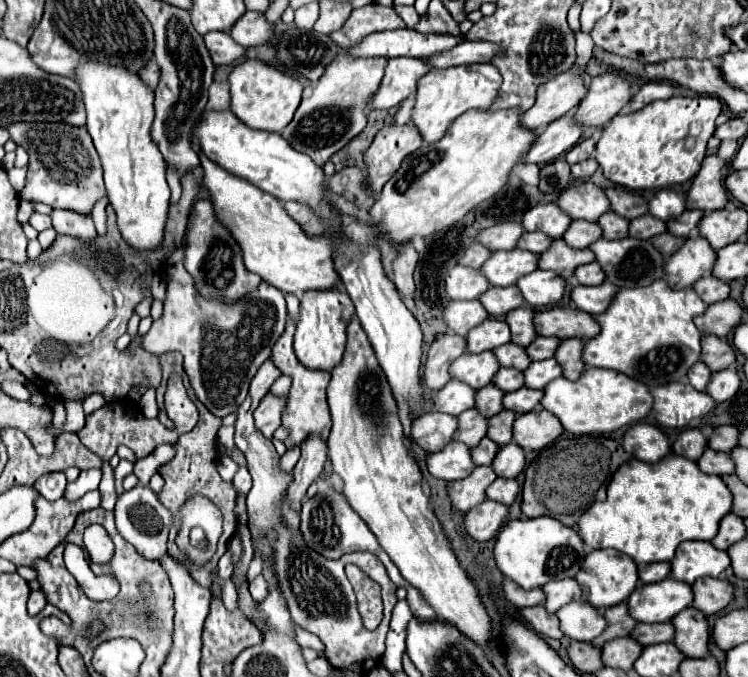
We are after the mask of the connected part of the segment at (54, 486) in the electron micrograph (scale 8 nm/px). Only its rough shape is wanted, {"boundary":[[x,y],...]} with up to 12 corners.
{"boundary":[[62,471],[42,475],[34,487],[56,501],[64,495],[66,477]]}

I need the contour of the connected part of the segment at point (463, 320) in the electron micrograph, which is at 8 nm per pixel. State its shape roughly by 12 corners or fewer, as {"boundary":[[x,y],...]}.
{"boundary":[[450,301],[448,327],[462,337],[488,317],[478,301]]}

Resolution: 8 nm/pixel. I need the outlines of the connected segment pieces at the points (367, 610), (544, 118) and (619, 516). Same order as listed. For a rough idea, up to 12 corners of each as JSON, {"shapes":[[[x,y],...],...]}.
{"shapes":[[[356,565],[346,575],[368,631],[382,621],[380,587]],[[574,69],[538,87],[522,115],[528,131],[572,111],[584,95],[584,73]],[[632,459],[580,515],[590,549],[670,561],[732,495],[696,461]]]}

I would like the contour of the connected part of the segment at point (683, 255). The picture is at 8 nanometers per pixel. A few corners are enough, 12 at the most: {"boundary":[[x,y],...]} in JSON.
{"boundary":[[704,237],[688,239],[666,261],[672,289],[712,275],[716,251]]}

